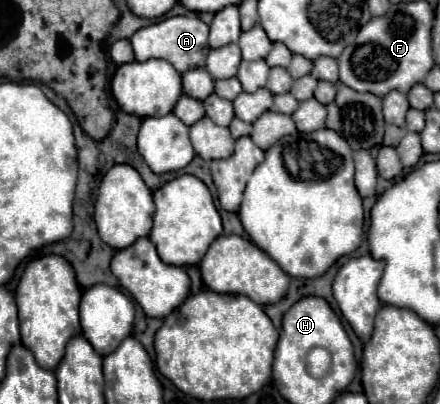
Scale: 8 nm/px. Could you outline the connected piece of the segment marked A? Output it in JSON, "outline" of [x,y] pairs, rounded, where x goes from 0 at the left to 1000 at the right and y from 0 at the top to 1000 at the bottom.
{"outline":[[[393,40],[393,45],[375,45],[366,54],[352,54],[343,64],[311,74],[298,94],[298,109],[302,109],[302,124],[307,124],[311,153],[366,144],[366,149],[389,153],[398,163],[398,173],[407,183],[416,183],[416,178],[425,178],[443,163],[461,163],[461,153],[470,149],[470,134],[480,124],[475,109],[470,109],[470,89],[475,89],[475,64],[461,59],[452,45]]]}

